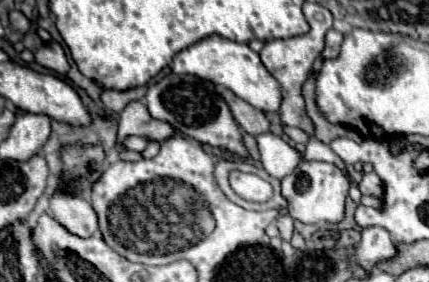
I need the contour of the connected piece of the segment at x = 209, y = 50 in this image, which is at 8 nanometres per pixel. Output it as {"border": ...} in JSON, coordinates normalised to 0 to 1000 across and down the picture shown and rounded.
{"border":[[[508,121],[480,128],[466,149],[452,149],[448,163],[420,177],[401,220],[406,262],[448,262],[476,284],[494,284],[499,298],[513,298],[531,319],[541,319],[550,340],[573,355],[578,369],[597,376],[611,397],[648,397],[657,326],[648,291],[625,262],[615,227],[606,220],[606,199],[578,170],[578,156],[527,142]]]}

